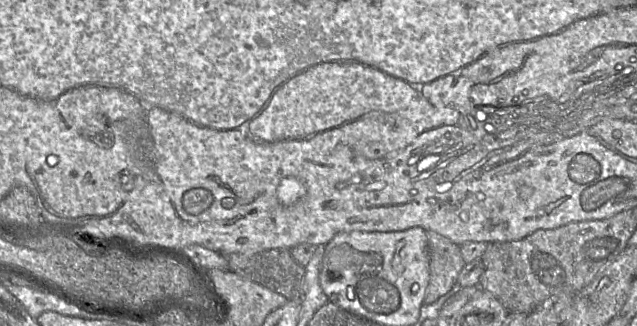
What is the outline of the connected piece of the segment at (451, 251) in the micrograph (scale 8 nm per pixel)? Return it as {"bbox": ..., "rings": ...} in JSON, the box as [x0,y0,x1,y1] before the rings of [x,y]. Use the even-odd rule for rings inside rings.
{"bbox":[423,231,465,304],"rings":[[[434,231],[426,232],[430,278],[423,303],[432,304],[452,289],[465,263],[459,245]]]}

